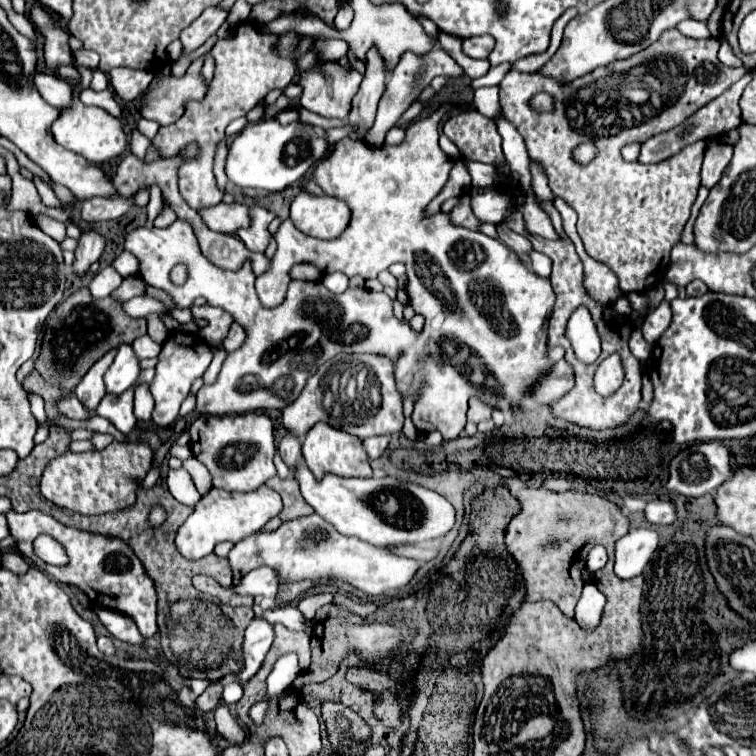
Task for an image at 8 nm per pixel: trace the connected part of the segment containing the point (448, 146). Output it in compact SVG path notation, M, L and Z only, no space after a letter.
M441 134L439 137L439 145L441 149L450 157L453 159L460 157L460 152L458 148L447 138L445 134Z

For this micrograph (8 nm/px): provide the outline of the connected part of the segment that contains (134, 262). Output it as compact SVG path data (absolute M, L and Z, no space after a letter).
M123 252L121 258L117 258L113 264L111 264L123 278L127 276L135 276L139 272L139 260L131 254L131 252Z

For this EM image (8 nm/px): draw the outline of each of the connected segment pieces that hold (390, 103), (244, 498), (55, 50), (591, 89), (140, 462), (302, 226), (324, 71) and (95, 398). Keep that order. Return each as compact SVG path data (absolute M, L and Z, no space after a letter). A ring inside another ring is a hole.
M433 48L431 52L427 52L425 56L413 56L413 52L409 52L405 58L399 60L399 64L393 68L393 74L389 74L389 82L387 82L387 92L381 98L379 110L377 110L377 120L375 126L369 132L369 140L365 140L369 146L381 146L385 140L385 134L389 128L395 126L395 122L399 120L399 116L409 108L409 104L413 104L419 96L419 92L431 84L431 80L435 76L451 76L451 78L463 78L463 70L461 66L441 48Z
M259 486L253 492L223 492L219 488L211 488L195 506L195 512L177 532L177 548L185 558L201 558L213 552L217 542L229 540L237 542L241 536L249 536L249 532L261 530L273 516L281 512L281 496L267 486Z
M41 6L31 8L31 20L35 26L39 26L39 32L45 38L45 46L43 46L45 64L49 68L55 68L59 64L71 64L69 34L59 26L55 26L51 16Z
M669 28L649 48L645 48L625 60L615 60L609 66L595 68L591 74L581 76L569 84L557 84L553 80L539 76L537 72L533 72L533 74L507 72L505 80L499 84L499 88L501 88L499 102L501 102L505 116L519 128L521 136L525 138L529 158L539 160L549 176L549 186L555 194L553 206L559 210L559 214L563 218L563 228L565 228L567 236L573 240L577 254L581 256L581 262L583 262L583 272L585 272L583 286L585 286L587 294L603 306L609 306L609 304L613 306L617 302L617 298L621 296L621 288L625 292L643 292L643 290L649 290L651 286L665 280L671 248L679 242L681 228L691 212L691 202L695 200L697 190L701 186L699 172L701 172L701 162L703 162L707 145L705 140L698 140L687 148L683 148L679 154L671 156L669 160L659 162L659 164L623 162L623 160L619 160L619 150L621 150L621 146L625 146L629 142L645 142L647 138L651 138L659 132L675 128L687 116L697 112L697 108L701 108L703 104L707 104L709 100L713 100L715 96L725 92L733 82L737 82L747 72L747 54L741 52L741 56L739 56L743 60L741 68L723 66L717 58L719 44L721 44L721 40L715 40L715 38L695 40L695 38L683 36L677 28ZM539 92L547 92L555 100L553 110L549 114L537 114L529 106L529 100ZM583 142L593 142L597 146L597 156L587 166L581 166L579 162L573 160L573 150Z
M113 442L101 452L85 452L85 454L71 454L65 452L53 458L45 467L41 482L40 492L49 502L85 514L105 514L115 512L135 504L137 482L143 480L151 468L153 452L149 444L141 442Z
M301 192L291 204L291 222L307 236L329 240L337 238L349 224L349 208L331 196L311 196Z
M309 48L309 52L305 56L299 56L299 72L301 72L301 86L303 86L303 94L299 98L299 104L311 112L317 112L325 118L347 118L349 110L351 110L351 100L359 90L359 84L363 80L363 76L357 70L349 70L347 66L321 66L315 68L317 60L313 56L313 50Z
M107 352L101 360L97 360L97 364L91 368L91 372L85 374L83 380L75 388L77 398L91 412L97 408L97 404L105 396L105 390L103 390L103 374L105 374L105 368L109 368L109 364L113 362L113 356L115 356L115 352Z

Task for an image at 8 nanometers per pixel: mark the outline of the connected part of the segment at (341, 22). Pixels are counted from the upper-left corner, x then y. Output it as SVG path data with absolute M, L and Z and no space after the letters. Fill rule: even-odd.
M345 4L345 6L341 6L341 8L339 8L339 12L337 12L335 28L337 28L337 30L345 30L345 28L349 28L351 20L353 20L353 10L351 10L351 6L349 6L349 4Z

